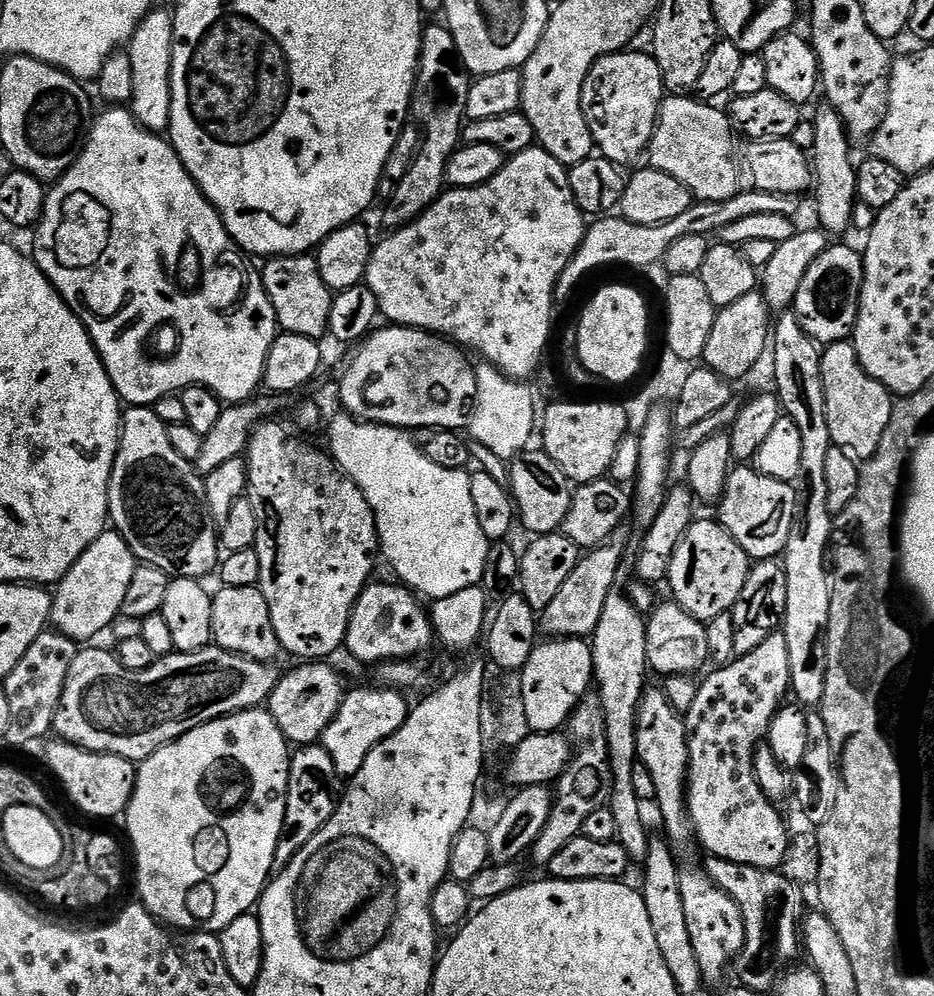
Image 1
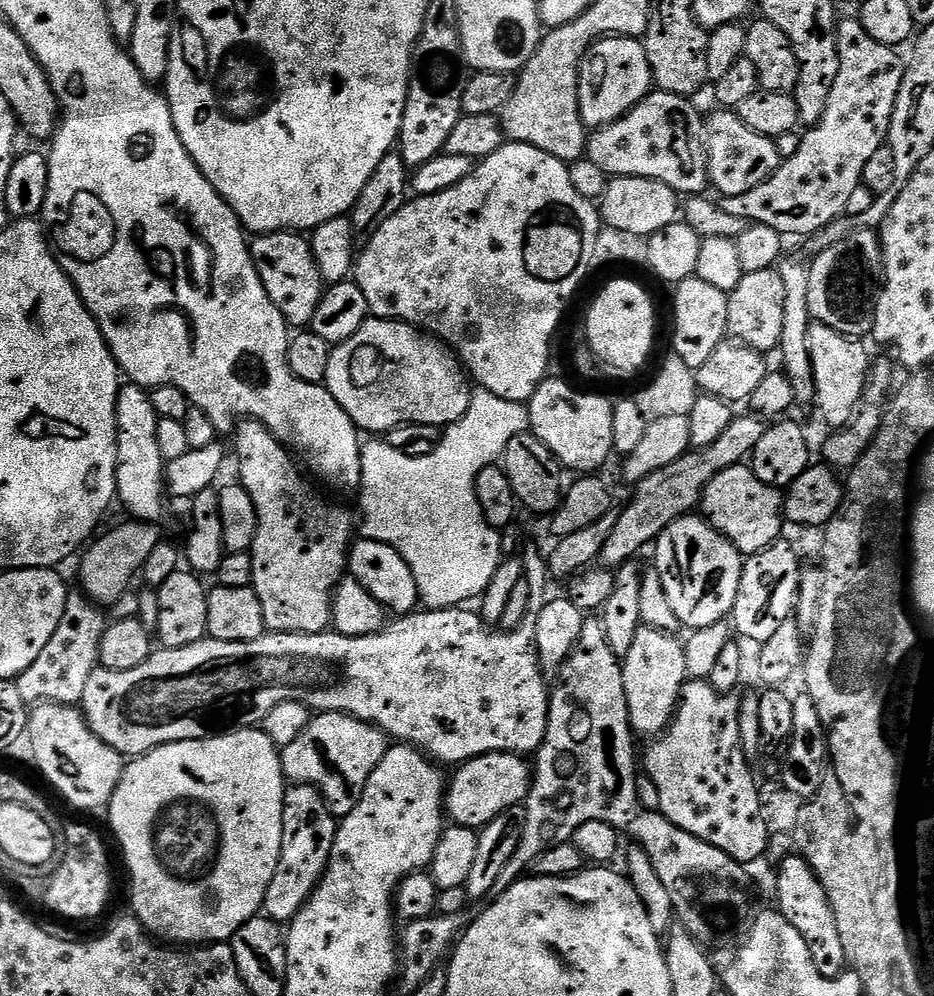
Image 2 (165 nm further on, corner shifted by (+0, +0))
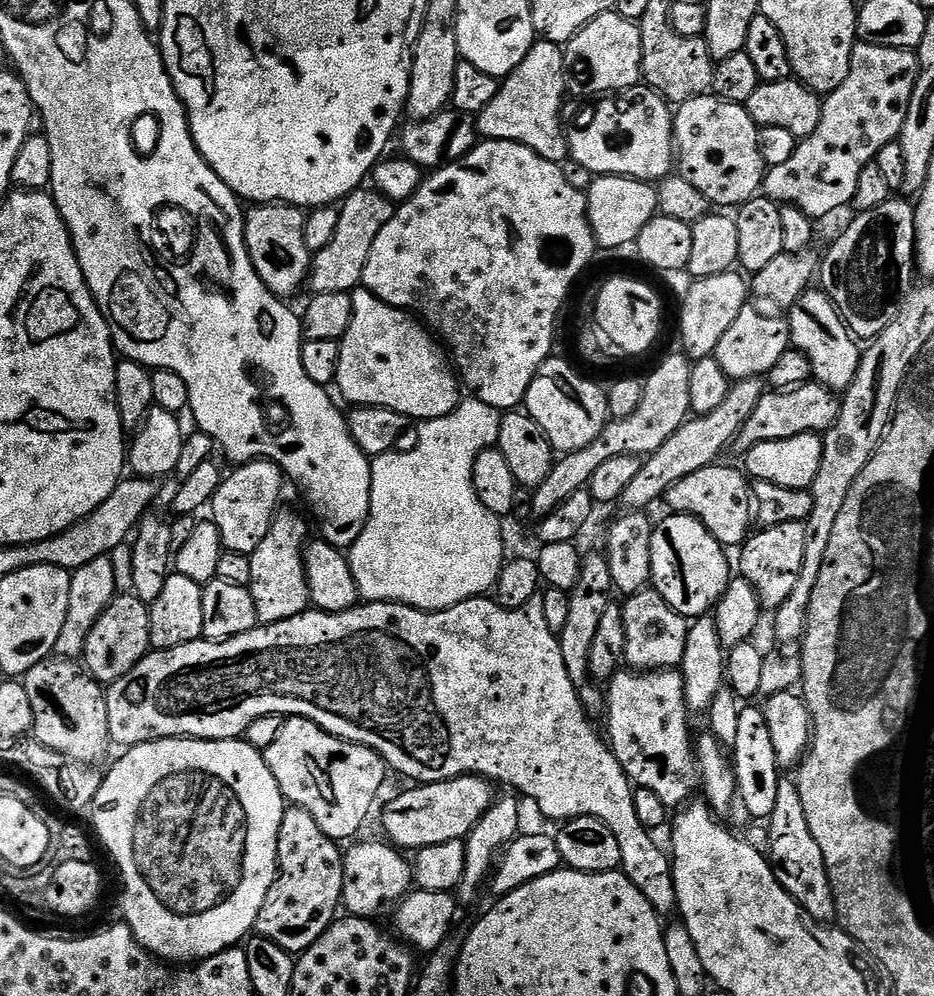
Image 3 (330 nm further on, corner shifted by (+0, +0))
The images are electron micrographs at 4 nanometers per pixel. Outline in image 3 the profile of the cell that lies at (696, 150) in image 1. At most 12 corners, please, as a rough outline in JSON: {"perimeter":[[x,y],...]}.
{"perimeter":[[647,86],[599,101],[567,133],[598,176],[659,182],[674,168],[673,109]]}

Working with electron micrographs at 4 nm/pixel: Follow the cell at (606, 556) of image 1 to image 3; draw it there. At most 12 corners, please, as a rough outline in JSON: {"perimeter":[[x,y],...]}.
{"perimeter":[[809,382],[765,391],[736,435],[758,442],[823,434],[840,413],[837,393]]}

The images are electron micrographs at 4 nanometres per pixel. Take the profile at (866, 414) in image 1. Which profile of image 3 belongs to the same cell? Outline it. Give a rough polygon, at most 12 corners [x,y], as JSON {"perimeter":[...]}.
{"perimeter":[[809,287],[786,313],[815,383],[847,392],[862,348],[829,296]]}

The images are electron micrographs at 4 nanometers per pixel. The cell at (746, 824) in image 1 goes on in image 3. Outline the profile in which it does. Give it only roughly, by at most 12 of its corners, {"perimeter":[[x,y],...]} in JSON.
{"perimeter":[[679,670],[606,684],[606,739],[636,788],[670,810],[737,803],[733,761],[692,753]]}

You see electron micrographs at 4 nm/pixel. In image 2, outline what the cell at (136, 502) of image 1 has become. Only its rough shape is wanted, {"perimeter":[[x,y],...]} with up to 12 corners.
{"perimeter":[[116,395],[116,494],[160,522],[166,462],[151,395]]}

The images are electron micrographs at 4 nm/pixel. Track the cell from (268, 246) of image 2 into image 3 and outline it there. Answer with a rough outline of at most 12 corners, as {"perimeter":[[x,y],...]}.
{"perimeter":[[249,207],[244,241],[258,278],[281,298],[305,287],[313,253],[305,213]]}

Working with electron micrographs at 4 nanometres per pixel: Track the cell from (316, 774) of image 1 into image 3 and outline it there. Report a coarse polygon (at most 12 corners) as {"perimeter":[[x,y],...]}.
{"perimeter":[[288,806],[254,932],[299,954],[341,911],[344,852]]}

